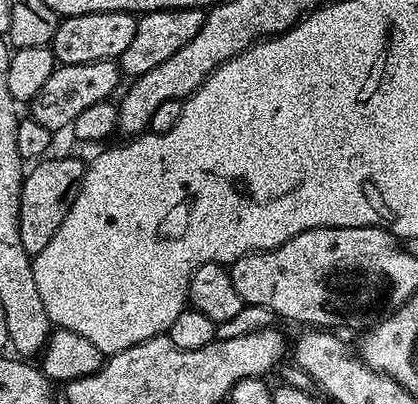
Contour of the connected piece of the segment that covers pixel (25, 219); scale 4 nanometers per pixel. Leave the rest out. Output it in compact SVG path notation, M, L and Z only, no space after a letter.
M52 157L33 164L27 170L22 187L20 214L18 215L18 235L22 235L22 247L26 247L29 255L35 255L54 239L58 227L62 227L62 219L66 219L66 211L70 211L70 203L80 190L84 178L85 162L76 157Z

